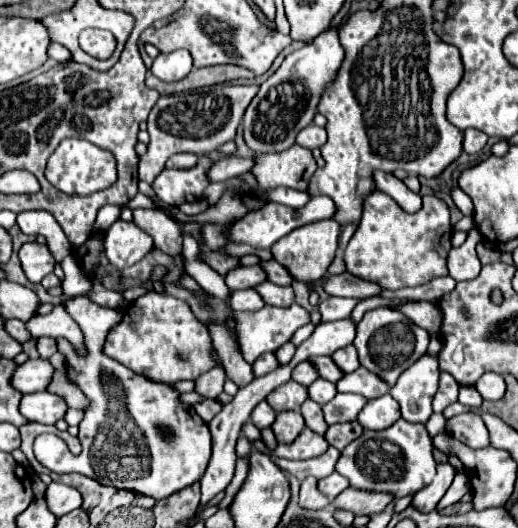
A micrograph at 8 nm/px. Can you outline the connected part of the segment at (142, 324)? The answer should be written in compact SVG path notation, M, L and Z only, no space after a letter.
M149 292L129 304L123 320L109 330L105 352L133 372L163 384L173 384L177 380L195 380L199 374L215 366L209 354L209 330L193 316L183 300L157 292Z

